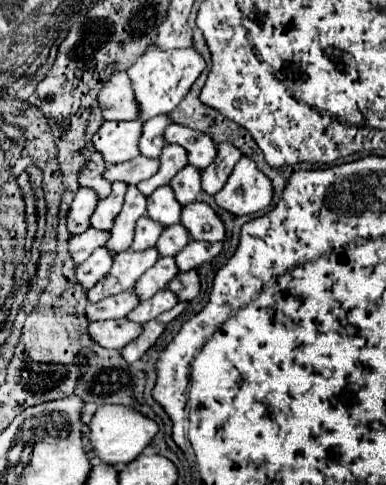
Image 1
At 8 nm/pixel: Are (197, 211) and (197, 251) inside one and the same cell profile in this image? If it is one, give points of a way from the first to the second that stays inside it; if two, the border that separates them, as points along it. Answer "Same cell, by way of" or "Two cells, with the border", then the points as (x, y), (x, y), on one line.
Two cells, with the border (191, 239), (197, 241), (206, 241), (209, 243), (223, 241)

